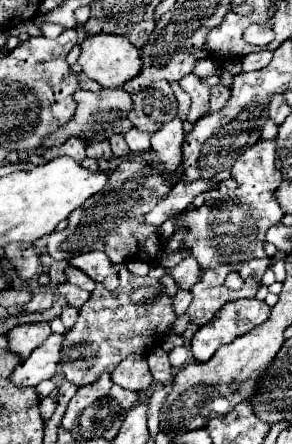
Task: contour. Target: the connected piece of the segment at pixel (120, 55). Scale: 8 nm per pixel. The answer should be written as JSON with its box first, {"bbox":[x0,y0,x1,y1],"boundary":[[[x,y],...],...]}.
{"bbox":[82,35,142,87],"boundary":[[[92,35],[82,43],[82,71],[102,87],[122,87],[142,69],[140,49],[120,35]]]}

